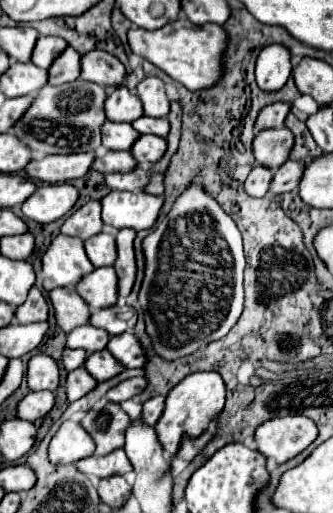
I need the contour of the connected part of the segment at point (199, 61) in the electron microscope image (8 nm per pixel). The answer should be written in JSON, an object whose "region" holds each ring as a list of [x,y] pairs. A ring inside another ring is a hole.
{"region":[[[179,17],[177,21],[161,27],[159,31],[145,31],[145,29],[131,29],[129,31],[129,45],[135,55],[145,57],[171,79],[179,81],[189,91],[201,91],[217,85],[223,77],[223,53],[227,47],[227,31],[221,25],[207,23],[195,25],[187,17]]]}

